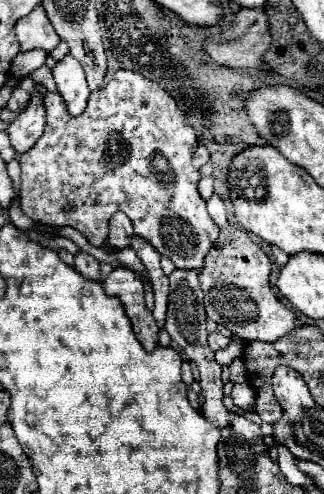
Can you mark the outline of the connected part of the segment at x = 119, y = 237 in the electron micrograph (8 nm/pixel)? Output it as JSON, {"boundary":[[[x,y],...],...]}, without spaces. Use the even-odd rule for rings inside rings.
{"boundary":[[[122,211],[114,213],[112,219],[110,219],[108,243],[112,247],[122,249],[122,247],[128,247],[130,245],[130,237],[132,237],[132,223],[130,223],[130,219]]]}

